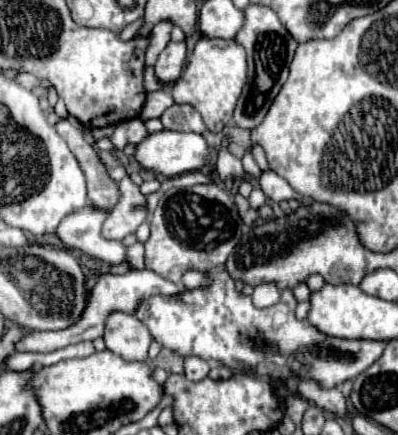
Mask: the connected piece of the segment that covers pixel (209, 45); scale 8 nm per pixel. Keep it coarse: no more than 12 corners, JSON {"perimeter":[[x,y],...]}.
{"perimeter":[[200,39],[170,89],[220,133],[246,83],[236,41]]}

